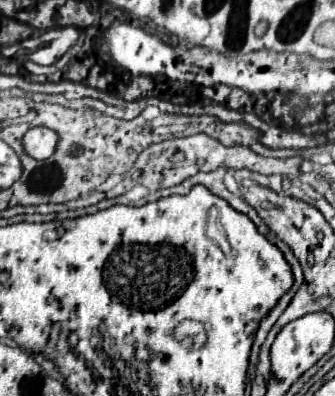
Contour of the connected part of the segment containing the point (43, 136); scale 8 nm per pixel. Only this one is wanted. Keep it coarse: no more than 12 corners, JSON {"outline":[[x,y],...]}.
{"outline":[[32,127],[24,149],[34,159],[48,159],[58,145],[56,131]]}

